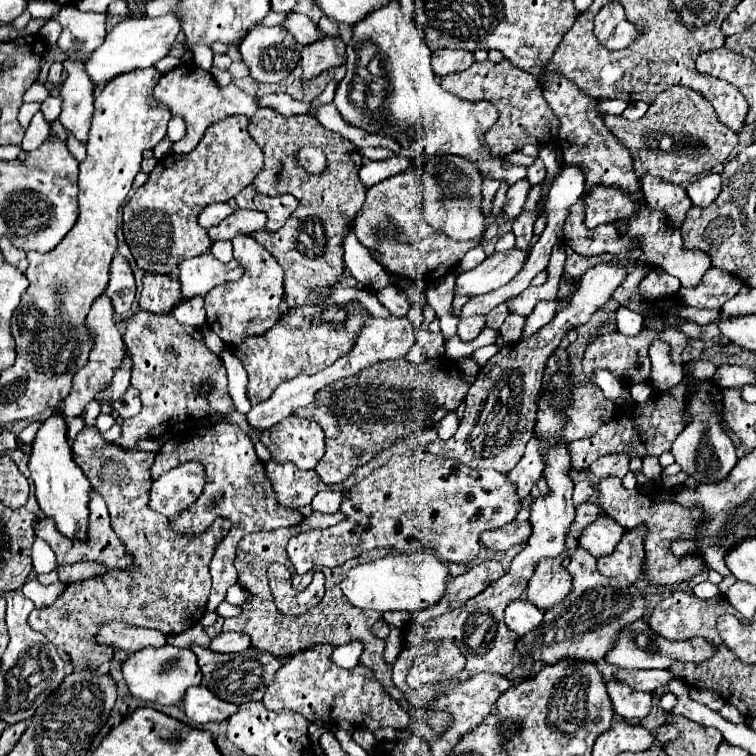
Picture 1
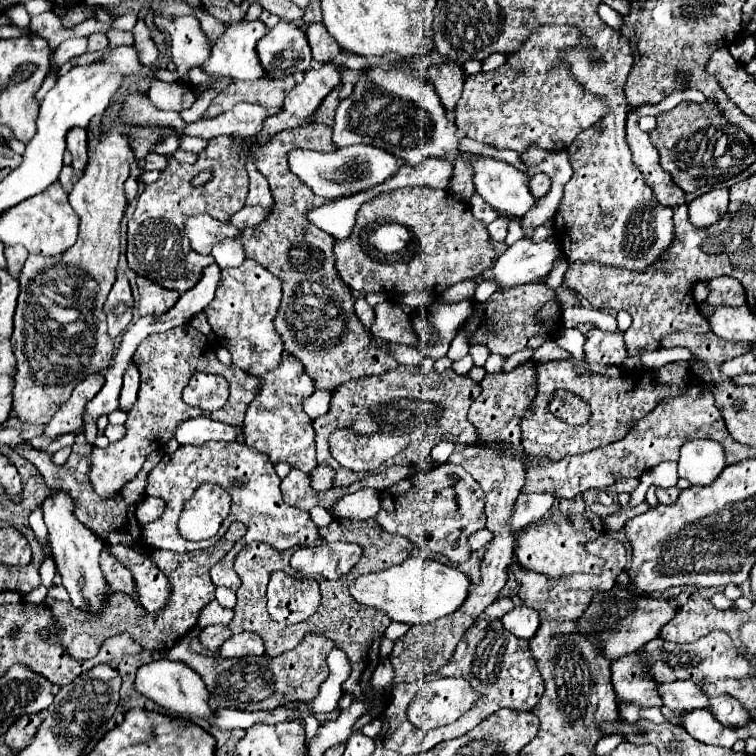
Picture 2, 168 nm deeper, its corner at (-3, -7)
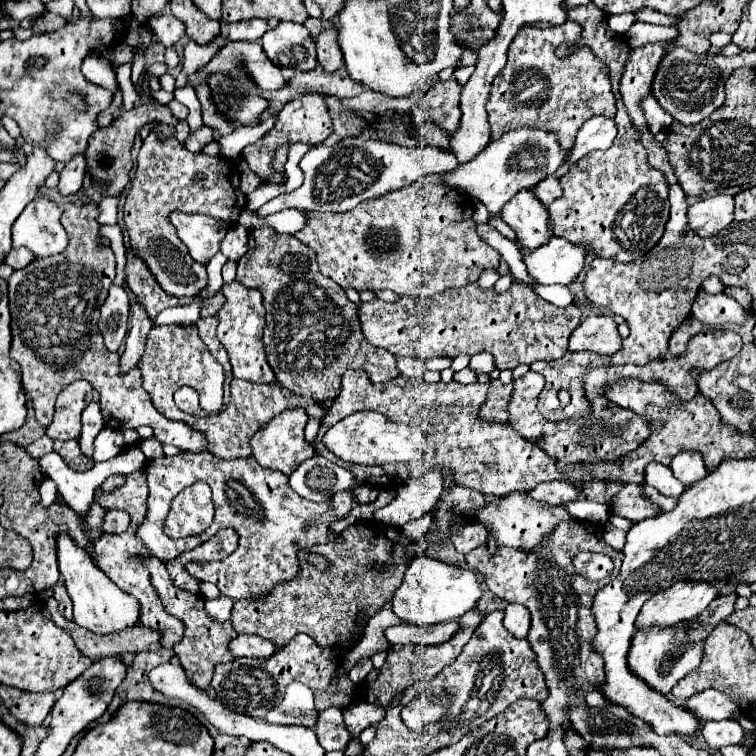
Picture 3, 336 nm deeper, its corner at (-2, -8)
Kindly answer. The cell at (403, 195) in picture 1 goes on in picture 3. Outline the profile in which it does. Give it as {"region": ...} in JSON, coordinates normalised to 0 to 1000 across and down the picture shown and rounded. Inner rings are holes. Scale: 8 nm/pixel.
{"region":[[[562,230],[552,241],[520,251],[507,262],[478,267],[470,278],[440,283],[440,280],[409,280],[406,299],[390,307],[403,325],[417,331],[422,354],[430,365],[454,381],[470,384],[520,384],[528,392],[573,392],[591,381],[607,381],[631,373],[634,362],[644,354],[660,352],[660,333],[644,325],[628,307],[626,267],[607,251],[591,251],[581,233]]]}

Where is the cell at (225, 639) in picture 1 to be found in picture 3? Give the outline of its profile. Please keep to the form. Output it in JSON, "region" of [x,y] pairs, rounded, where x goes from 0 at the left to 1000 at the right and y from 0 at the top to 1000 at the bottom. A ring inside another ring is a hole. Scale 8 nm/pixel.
{"region":[[[313,841],[306,847],[303,860],[311,868],[335,868],[335,870],[356,870],[366,862],[366,854],[343,841]]]}

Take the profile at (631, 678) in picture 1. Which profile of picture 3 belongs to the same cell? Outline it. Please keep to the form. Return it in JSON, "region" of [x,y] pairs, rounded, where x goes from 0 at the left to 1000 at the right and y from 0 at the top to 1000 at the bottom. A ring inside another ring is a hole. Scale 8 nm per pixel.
{"region":[[[951,913],[925,915],[917,923],[906,926],[903,934],[919,942],[927,952],[967,952],[970,944],[978,942],[975,929],[970,929],[962,918],[954,918]]]}

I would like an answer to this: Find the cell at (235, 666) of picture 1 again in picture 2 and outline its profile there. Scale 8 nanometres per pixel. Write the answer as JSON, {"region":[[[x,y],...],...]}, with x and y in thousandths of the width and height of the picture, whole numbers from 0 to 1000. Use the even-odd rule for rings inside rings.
{"region":[[[259,829],[249,840],[243,840],[243,845],[238,845],[222,861],[222,872],[249,877],[270,898],[278,914],[280,935],[302,935],[302,938],[339,943],[339,940],[357,940],[373,933],[376,927],[413,927],[421,919],[426,901],[434,896],[431,869],[442,858],[442,851],[431,843],[407,840],[394,856],[368,869],[331,866],[320,872],[294,872],[294,869],[265,866],[251,858],[251,851],[254,845],[259,845],[262,837],[265,832]]]}

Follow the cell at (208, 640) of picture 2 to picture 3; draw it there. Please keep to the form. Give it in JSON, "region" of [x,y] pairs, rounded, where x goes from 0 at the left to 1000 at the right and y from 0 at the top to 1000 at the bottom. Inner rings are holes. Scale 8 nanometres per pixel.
{"region":[[[192,738],[189,746],[200,757],[200,772],[202,772],[205,783],[210,786],[210,791],[216,794],[218,807],[245,825],[245,839],[242,839],[239,849],[231,852],[231,857],[229,857],[231,868],[237,870],[242,886],[247,889],[247,897],[253,897],[253,905],[258,905],[266,913],[276,913],[284,878],[311,873],[311,868],[303,862],[303,849],[313,841],[311,831],[306,828],[303,820],[300,823],[287,823],[279,815],[274,815],[274,810],[269,804],[271,794],[263,786],[253,786],[253,783],[242,783],[242,780],[231,778],[226,765],[224,765],[224,759],[221,759],[221,751],[218,751],[218,746],[213,741]]]}

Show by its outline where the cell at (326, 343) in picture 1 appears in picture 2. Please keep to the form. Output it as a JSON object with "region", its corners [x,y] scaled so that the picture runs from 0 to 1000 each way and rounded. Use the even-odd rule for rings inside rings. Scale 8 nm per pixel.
{"region":[[[376,467],[370,483],[349,493],[349,499],[344,499],[344,520],[328,536],[323,554],[325,562],[323,586],[354,602],[360,612],[378,610],[402,626],[415,623],[421,612],[418,612],[418,583],[415,583],[413,554],[399,544],[397,536],[402,522],[410,522],[413,517],[415,517],[415,504],[405,493],[402,483],[397,483],[392,472],[381,472],[381,467]]]}

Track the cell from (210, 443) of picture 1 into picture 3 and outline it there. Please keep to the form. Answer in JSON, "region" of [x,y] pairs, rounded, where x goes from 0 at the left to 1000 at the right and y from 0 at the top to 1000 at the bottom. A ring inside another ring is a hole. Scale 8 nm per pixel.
{"region":[[[245,598],[229,606],[216,603],[194,614],[194,635],[197,680],[184,696],[181,709],[213,743],[231,741],[237,738],[237,733],[261,725],[266,717],[274,717],[279,709],[284,709],[292,698],[308,698],[316,706],[316,725],[287,746],[245,746],[247,757],[255,765],[266,770],[282,770],[292,780],[292,786],[308,794],[353,788],[369,770],[380,770],[390,765],[390,759],[396,759],[396,728],[443,714],[438,693],[446,688],[443,680],[438,680],[438,664],[409,664],[398,659],[393,651],[385,648],[377,627],[345,619],[337,606],[295,608],[284,606],[276,598]],[[258,638],[271,638],[282,648],[282,664],[287,675],[284,688],[279,698],[274,698],[263,709],[228,714],[216,704],[216,690],[225,667],[245,643],[253,643]],[[406,693],[411,698],[403,698]]]}

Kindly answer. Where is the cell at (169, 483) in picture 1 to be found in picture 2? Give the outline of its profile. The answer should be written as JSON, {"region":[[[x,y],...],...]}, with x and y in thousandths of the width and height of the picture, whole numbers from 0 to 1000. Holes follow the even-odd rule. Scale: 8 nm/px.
{"region":[[[193,657],[193,663],[185,665],[185,673],[180,676],[180,687],[193,694],[201,692],[212,684],[212,679],[217,679],[217,663],[206,660],[206,657]]]}

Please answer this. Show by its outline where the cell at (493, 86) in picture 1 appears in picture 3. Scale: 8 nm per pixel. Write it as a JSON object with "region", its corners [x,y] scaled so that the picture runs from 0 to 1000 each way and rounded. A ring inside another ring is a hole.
{"region":[[[750,26],[745,34],[729,40],[689,37],[673,61],[673,77],[663,98],[652,106],[649,130],[644,135],[649,185],[663,183],[681,169],[713,169],[713,159],[726,175],[739,177],[742,193],[750,198],[761,188],[766,167],[784,153],[813,153],[813,130],[803,90],[776,66],[755,61],[755,71],[745,79],[734,74],[734,63],[745,56],[761,56],[769,50],[771,37],[763,29]],[[726,108],[726,130],[724,130]],[[681,143],[681,156],[679,156]],[[687,153],[687,156],[684,156]]]}

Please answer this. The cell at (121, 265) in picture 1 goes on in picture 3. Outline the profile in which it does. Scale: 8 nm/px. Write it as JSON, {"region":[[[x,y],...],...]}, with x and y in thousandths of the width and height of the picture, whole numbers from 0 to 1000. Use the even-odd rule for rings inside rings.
{"region":[[[147,378],[142,397],[134,402],[131,439],[136,442],[136,452],[144,466],[155,466],[160,460],[163,447],[171,437],[171,389],[160,378]]]}

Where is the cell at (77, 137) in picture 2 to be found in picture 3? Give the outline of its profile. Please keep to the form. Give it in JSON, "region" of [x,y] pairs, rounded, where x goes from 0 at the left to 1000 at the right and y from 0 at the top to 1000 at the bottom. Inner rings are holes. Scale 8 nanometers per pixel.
{"region":[[[102,204],[97,212],[91,212],[81,228],[81,235],[78,235],[78,257],[83,259],[94,259],[99,257],[107,243],[110,243],[110,233],[112,233],[112,209],[110,204]]]}

